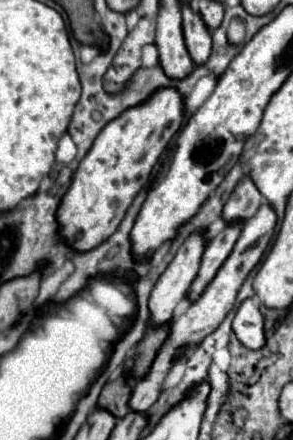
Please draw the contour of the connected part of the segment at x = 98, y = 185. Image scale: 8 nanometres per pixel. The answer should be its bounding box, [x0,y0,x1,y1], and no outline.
[57,87,185,251]

